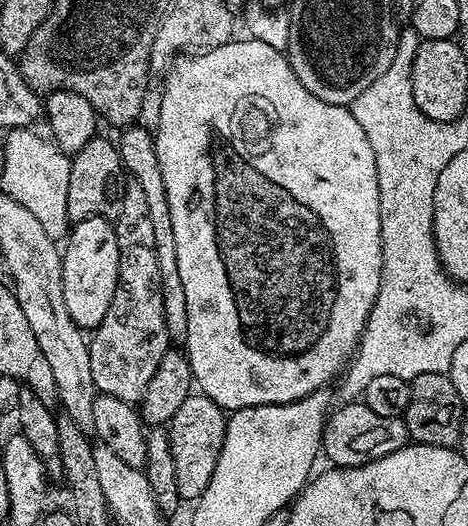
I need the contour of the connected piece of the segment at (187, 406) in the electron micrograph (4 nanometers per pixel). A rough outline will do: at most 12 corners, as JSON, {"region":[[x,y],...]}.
{"region":[[193,392],[167,426],[181,502],[214,475],[228,417]]}

